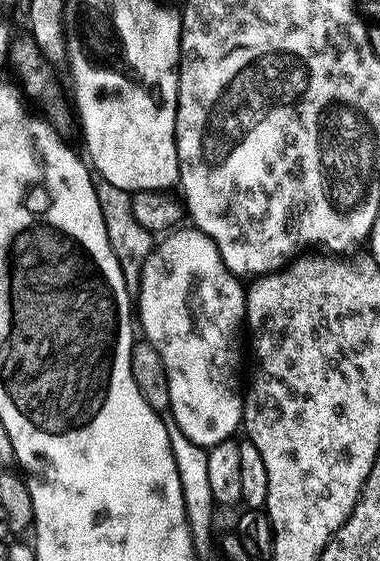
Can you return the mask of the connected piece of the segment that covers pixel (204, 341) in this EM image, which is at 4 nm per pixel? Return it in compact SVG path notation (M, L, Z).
M193 226L185 227L175 227L169 234L163 235L157 241L156 247L147 259L142 272L142 281L136 295L136 318L140 323L141 335L149 340L152 346L156 346L160 358L164 358L164 370L168 374L168 394L170 395L169 415L174 415L174 420L178 423L179 430L192 443L199 444L202 450L209 450L215 444L220 444L225 440L231 439L235 435L234 431L237 428L239 431L240 425L242 424L244 388L243 385L238 385L238 367L242 364L242 344L238 341L238 331L243 331L246 318L246 288L243 285L238 285L241 284L239 279L231 275L230 271L223 266L222 259L218 254L218 247L203 232L199 232L197 228Z

